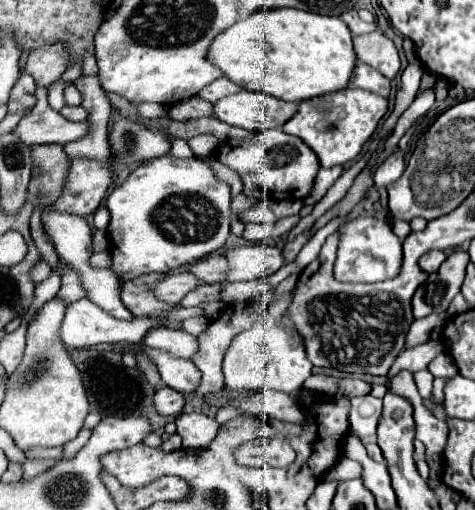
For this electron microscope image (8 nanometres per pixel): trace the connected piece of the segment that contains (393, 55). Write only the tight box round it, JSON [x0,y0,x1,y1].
[354,31,400,79]

